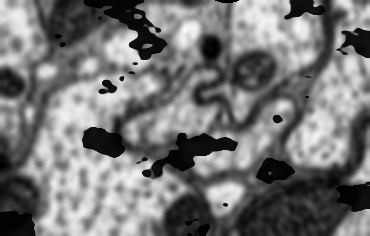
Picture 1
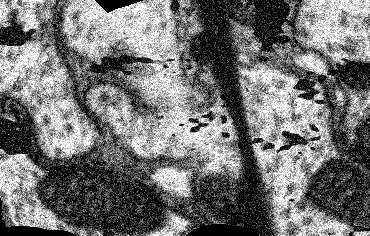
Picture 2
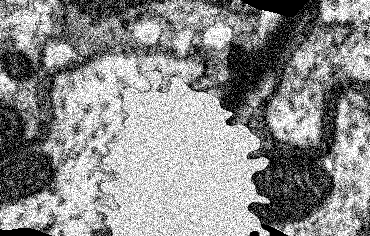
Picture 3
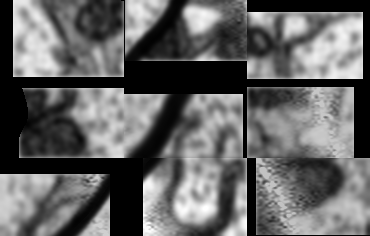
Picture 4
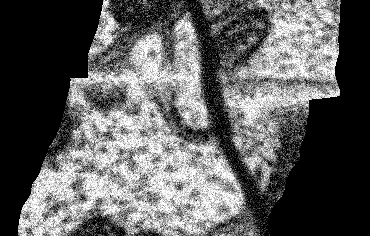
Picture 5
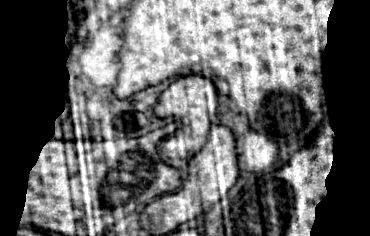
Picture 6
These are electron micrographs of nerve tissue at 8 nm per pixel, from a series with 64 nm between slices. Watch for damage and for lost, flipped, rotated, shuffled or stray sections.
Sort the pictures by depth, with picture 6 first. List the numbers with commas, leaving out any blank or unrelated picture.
6, 5, 4, 3, 2, 1

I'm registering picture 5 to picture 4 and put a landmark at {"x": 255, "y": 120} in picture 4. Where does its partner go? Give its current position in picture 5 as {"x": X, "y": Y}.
{"x": 257, "y": 171}

